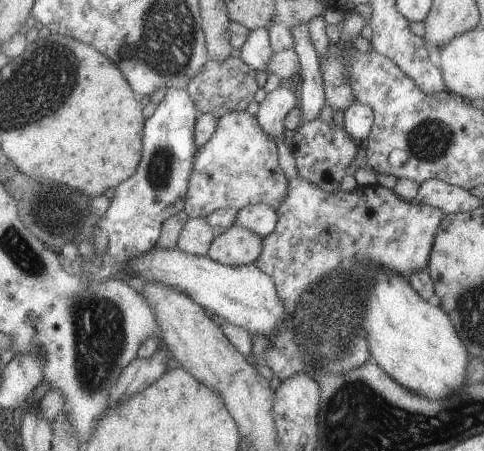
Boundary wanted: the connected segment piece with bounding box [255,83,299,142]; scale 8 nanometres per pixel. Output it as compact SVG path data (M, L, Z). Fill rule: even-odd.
M283 83L272 92L267 93L264 101L259 104L258 112L255 114L258 124L262 130L274 142L279 137L289 137L285 127L285 118L292 108L299 105L297 83Z

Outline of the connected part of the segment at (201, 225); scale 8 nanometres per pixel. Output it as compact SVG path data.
M205 217L188 219L180 233L177 247L188 254L207 255L214 239L213 226L206 222Z

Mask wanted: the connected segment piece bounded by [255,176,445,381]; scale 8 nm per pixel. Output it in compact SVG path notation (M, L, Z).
M300 176L289 179L288 184L287 197L282 203L282 206L279 206L277 210L278 222L276 228L268 236L263 238L261 253L255 262L260 270L263 270L267 275L271 276L277 288L277 296L285 308L285 315L283 316L281 327L277 330L277 333L268 337L270 348L264 353L262 360L264 371L269 375L276 374L281 381L288 380L298 373L306 373L309 377L314 379L315 371L341 375L346 371L358 368L369 359L372 359L371 348L369 347L369 340L367 339L367 330L363 323L364 309L367 308L367 296L358 296L358 294L366 292L366 288L371 288L371 279L373 276L370 270L372 268L383 268L384 272L389 271L390 273L409 279L413 274L426 269L432 247L434 246L437 228L440 222L442 222L445 214L439 208L430 207L422 203L412 205L411 201L398 197L393 190L378 184L373 187L358 186L352 192L340 190L334 191L333 193L318 188L315 184L308 182L305 178Z

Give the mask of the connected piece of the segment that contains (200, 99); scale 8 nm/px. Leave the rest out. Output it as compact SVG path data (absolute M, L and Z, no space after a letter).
M234 56L226 60L208 59L204 68L188 83L187 91L194 99L198 114L213 114L217 120L233 110L244 110L258 92L258 84L254 78L256 69L248 66L240 58Z

